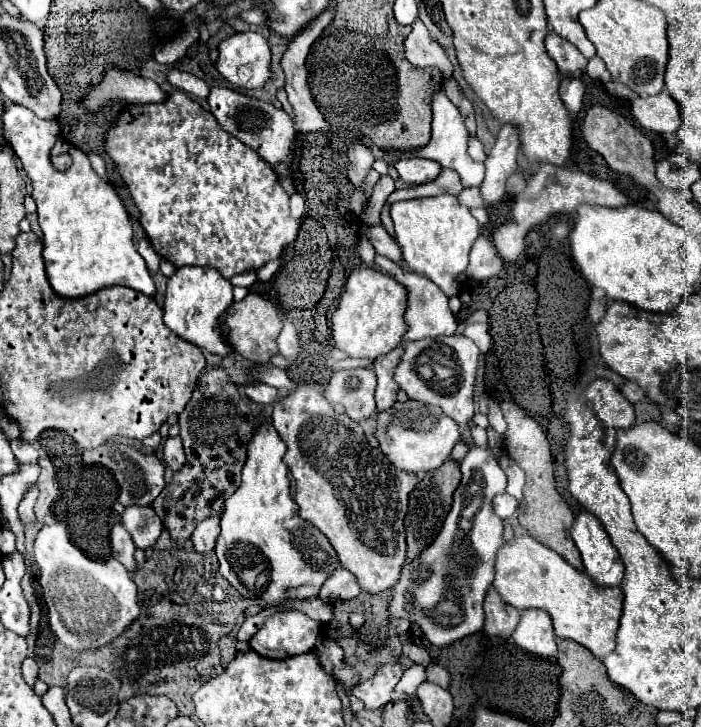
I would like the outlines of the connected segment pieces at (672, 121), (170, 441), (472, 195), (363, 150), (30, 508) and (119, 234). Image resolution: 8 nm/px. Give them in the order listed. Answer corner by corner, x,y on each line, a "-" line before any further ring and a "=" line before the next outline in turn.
666,92
646,98
638,96
632,102
632,114
642,128
652,132
676,132
682,122
678,102
=
178,436
166,438
166,442
162,444
162,452
164,452
164,462
172,470
178,470
186,462
186,456
184,456
184,450
182,450
182,440
=
464,188
460,194
458,194
458,202
462,202
462,206
466,208
476,208
476,206
484,206
482,204
482,198
480,198
480,190
478,188
=
354,142
354,144
350,146
350,150
348,150
348,160
350,160
350,164
348,164
348,178
350,178
350,182
356,186
356,184
360,184
360,182
366,178
366,174
370,172
372,162
374,162
374,156
372,156
370,148
=
32,484
32,486
28,488
28,492
24,494
24,498
20,500
20,504
18,504
18,518
20,518
20,522
22,522
24,526
38,524
38,518
36,518
36,514
34,514
34,504
36,504
36,500
38,500
38,486
=
18,104
6,106
6,110
4,110
4,138
12,146
14,154
20,158
22,168
32,182
32,198
36,200
36,206
38,206
38,224
40,224
42,242
44,242
42,256
46,262
46,274
48,274
50,286
62,298
80,298
84,294
92,294
92,292
96,292
104,286
112,286
112,284
134,288
150,298
156,296
154,280
144,264
144,258
138,254
136,244
134,244
134,230
132,230
130,216
128,216
122,200
118,198
116,190
110,186
110,182
104,180
102,176
98,176
92,170
88,156
74,146
68,152
72,157
74,150
74,158
72,158
74,162
68,170
58,172
50,164
50,150
59,137
60,126
58,126
56,119
42,120

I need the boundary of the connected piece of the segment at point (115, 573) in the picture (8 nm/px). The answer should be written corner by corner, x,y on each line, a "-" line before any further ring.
64,524
42,526
34,542
34,562
40,570
40,584
48,606
48,622
56,638
72,652
98,650
138,620
138,592
130,572
116,560
104,562
88,558
70,540

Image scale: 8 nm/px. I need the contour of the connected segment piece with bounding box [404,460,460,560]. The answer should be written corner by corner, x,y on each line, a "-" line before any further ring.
448,460
438,470
428,472
418,482
418,486
410,492
410,506
408,506
408,514
406,514
406,520
404,520
404,524
406,524
406,540
408,540
408,556
406,556
406,560
416,558
436,538
436,534
440,532
440,528
442,528
442,524
446,520
446,514
450,512
452,494
458,488
458,482
460,482
460,466
458,466
458,462

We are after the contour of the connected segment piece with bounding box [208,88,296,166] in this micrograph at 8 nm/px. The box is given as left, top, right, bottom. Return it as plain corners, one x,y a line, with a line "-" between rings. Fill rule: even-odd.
212,88
210,96
208,96
208,104
212,106
212,114
216,116
218,124
226,132
236,136
240,142
252,146
270,166
276,166
278,162
292,160
296,128
294,128
292,118
282,108
274,108
268,102
244,96
236,90
230,90
230,88

